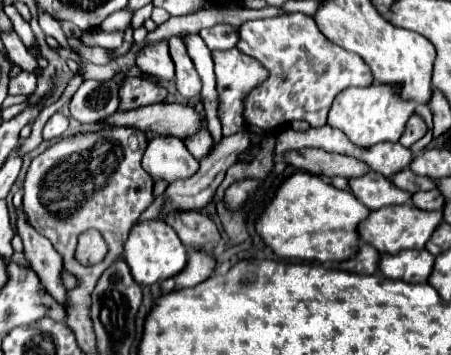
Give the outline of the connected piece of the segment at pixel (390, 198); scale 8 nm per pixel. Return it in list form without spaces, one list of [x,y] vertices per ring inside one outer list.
[[[372,170],[360,178],[352,178],[350,188],[352,194],[370,210],[392,206],[392,204],[404,204],[412,198],[410,192],[396,188],[388,178]]]

